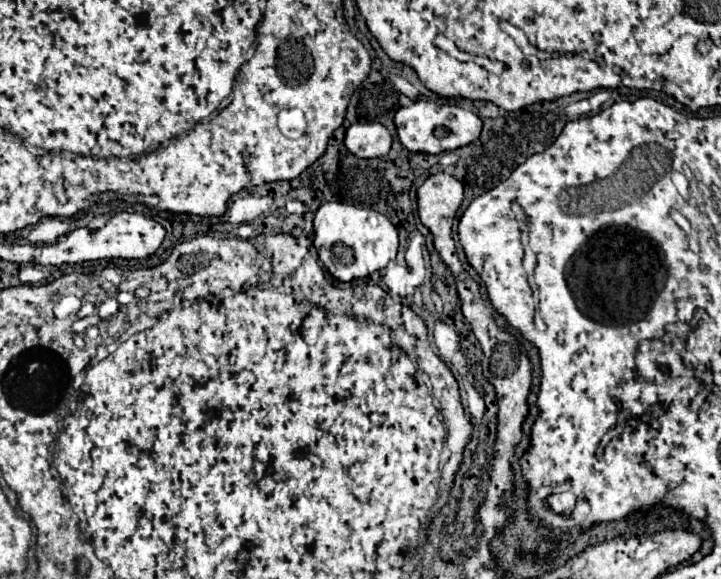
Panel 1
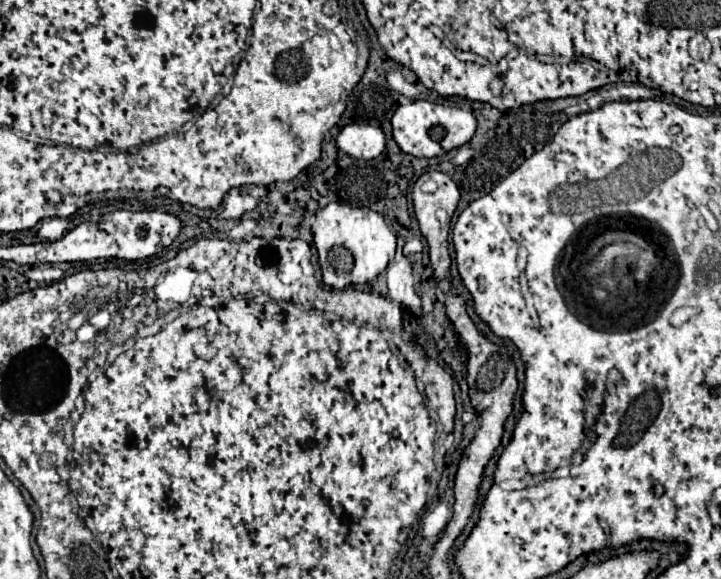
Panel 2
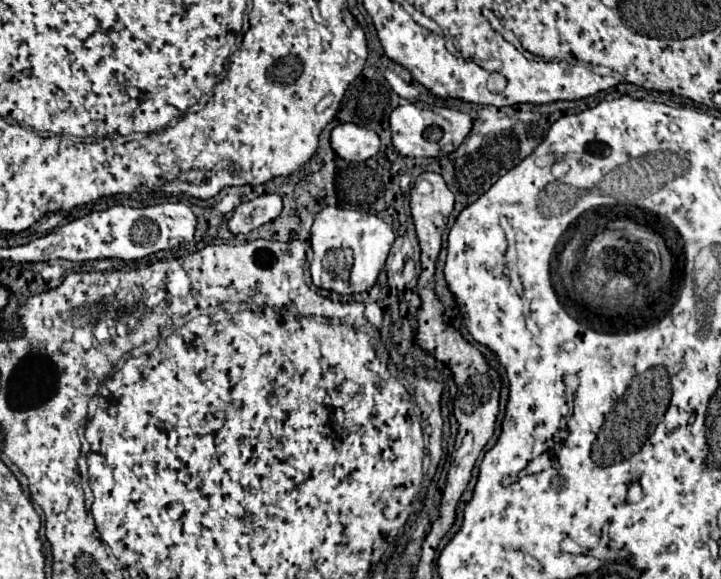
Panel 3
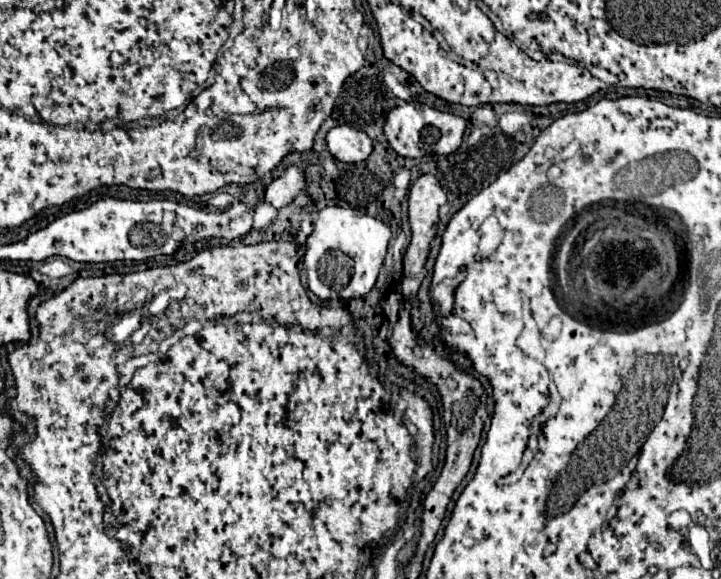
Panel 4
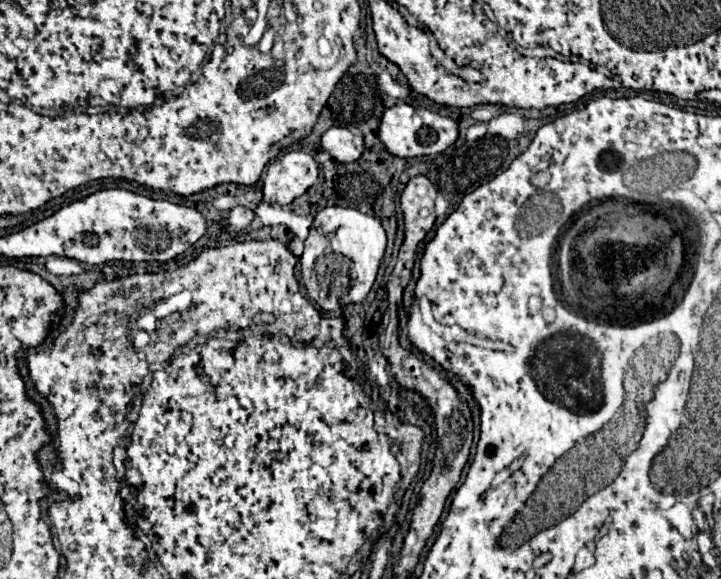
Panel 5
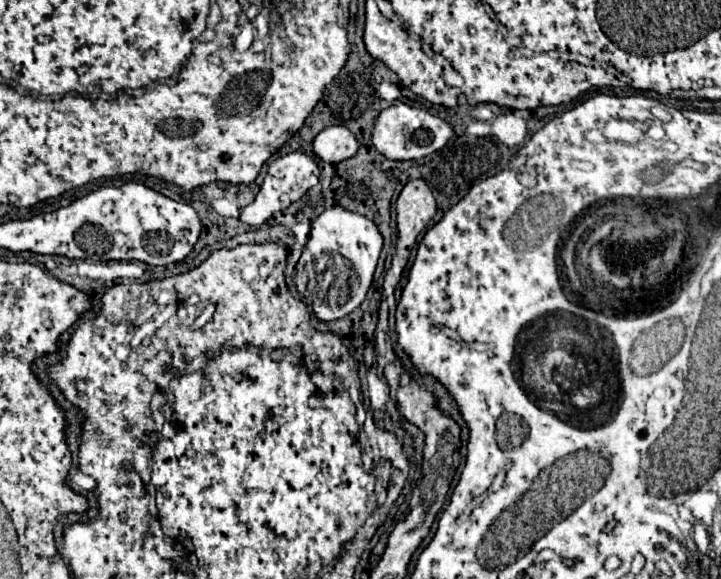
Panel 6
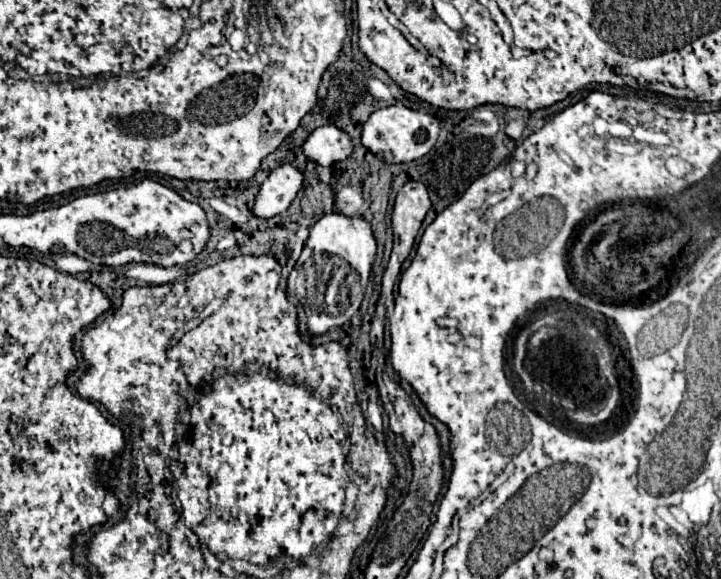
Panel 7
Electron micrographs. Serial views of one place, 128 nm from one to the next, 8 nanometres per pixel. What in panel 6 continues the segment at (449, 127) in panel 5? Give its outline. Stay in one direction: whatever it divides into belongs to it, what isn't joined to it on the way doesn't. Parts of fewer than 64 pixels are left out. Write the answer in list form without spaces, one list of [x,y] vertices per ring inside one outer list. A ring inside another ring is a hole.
[[[396,102],[394,106],[382,110],[378,114],[378,118],[374,120],[372,144],[388,160],[416,160],[416,158],[424,158],[424,156],[440,150],[452,134],[454,134],[452,128],[438,116],[432,116],[426,110],[410,108],[402,102]]]

